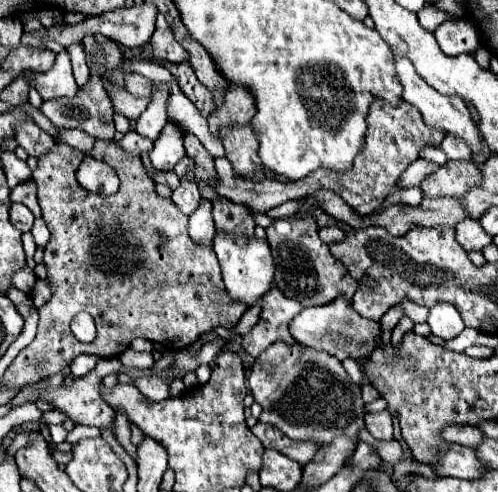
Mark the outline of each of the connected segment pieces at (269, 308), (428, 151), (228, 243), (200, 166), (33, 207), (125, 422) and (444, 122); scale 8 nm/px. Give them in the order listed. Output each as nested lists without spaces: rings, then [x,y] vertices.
[[[270,289],[264,295],[264,307],[260,321],[242,337],[242,347],[252,357],[258,357],[268,345],[276,341],[284,341],[288,345],[294,345],[296,339],[290,335],[290,321],[300,313],[304,305],[300,301],[292,301],[280,293],[280,289]]]
[[[426,147],[422,153],[420,153],[420,159],[426,159],[426,161],[434,161],[438,165],[444,165],[448,161],[446,153],[440,149],[440,147]]]
[[[216,233],[214,237],[214,253],[222,267],[222,279],[232,299],[242,301],[246,305],[254,305],[272,285],[276,265],[272,261],[272,249],[266,239],[258,237],[228,237],[228,233]]]
[[[192,133],[184,135],[184,147],[186,153],[194,159],[196,163],[196,179],[202,179],[202,185],[214,175],[214,159],[208,155],[208,151],[200,145],[198,137],[192,137]]]
[[[30,179],[30,181],[20,183],[18,187],[14,187],[10,197],[12,197],[14,203],[24,203],[34,213],[34,217],[40,217],[42,213],[40,213],[40,207],[38,207],[36,188],[36,184]]]
[[[116,411],[116,439],[118,443],[128,451],[128,455],[132,455],[132,459],[138,463],[137,447],[134,447],[130,443],[130,419],[122,413],[122,411]]]
[[[392,53],[392,61],[396,65],[396,75],[398,75],[398,81],[402,85],[402,97],[422,111],[426,125],[430,125],[434,129],[440,129],[446,135],[454,133],[454,135],[462,137],[472,147],[472,153],[476,153],[478,147],[480,147],[480,133],[478,133],[476,125],[472,123],[472,117],[470,117],[468,107],[464,105],[464,101],[460,97],[444,97],[444,95],[436,93],[436,89],[428,87],[428,83],[416,73],[412,61],[408,61],[406,57],[396,57],[396,53]]]

